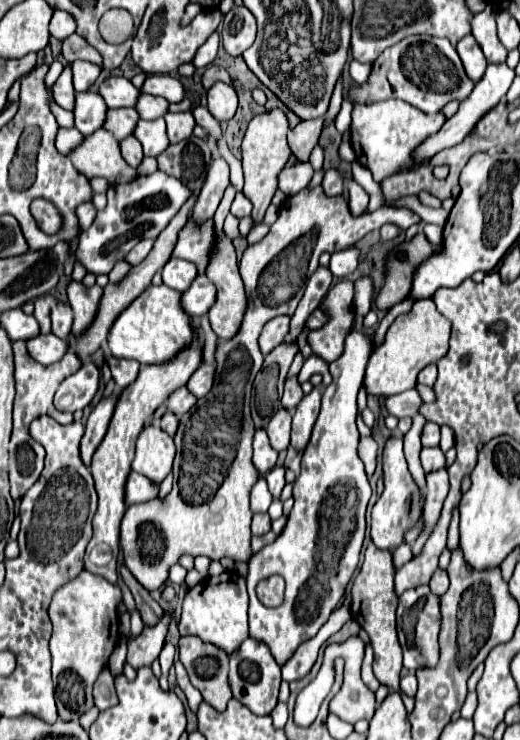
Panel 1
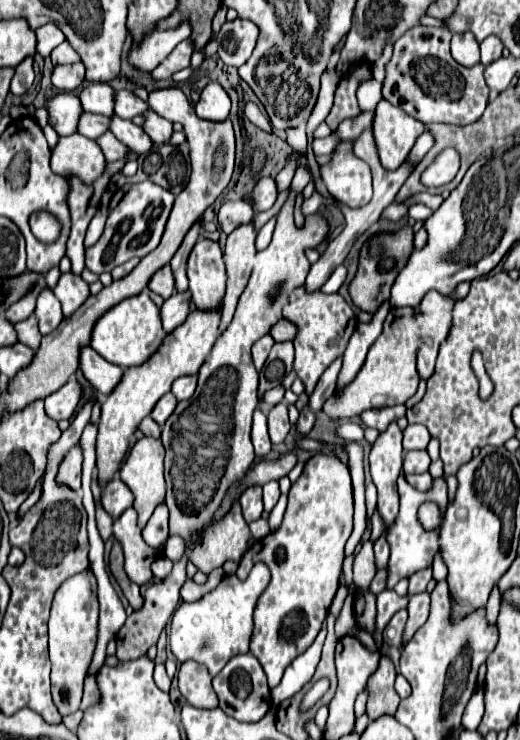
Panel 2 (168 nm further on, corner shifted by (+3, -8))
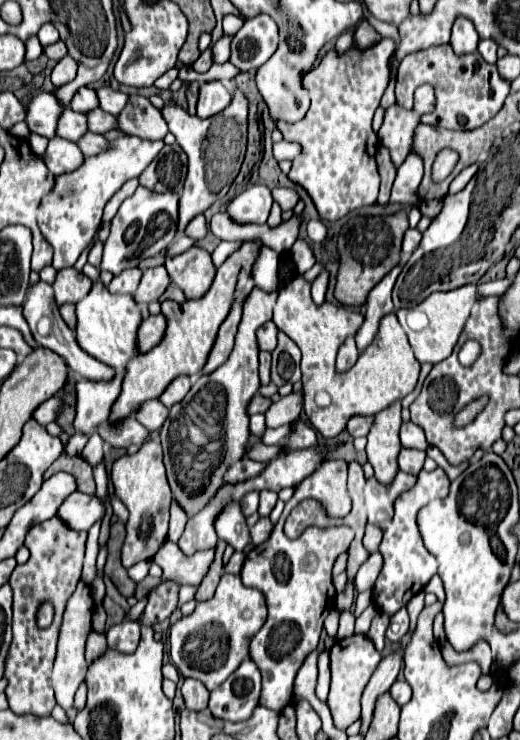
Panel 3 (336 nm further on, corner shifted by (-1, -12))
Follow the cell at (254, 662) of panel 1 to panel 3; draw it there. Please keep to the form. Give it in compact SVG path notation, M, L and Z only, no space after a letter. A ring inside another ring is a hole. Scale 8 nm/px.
M248 658L240 664L224 684L210 692L208 708L222 720L244 722L252 716L254 708L260 704L262 676L258 666Z

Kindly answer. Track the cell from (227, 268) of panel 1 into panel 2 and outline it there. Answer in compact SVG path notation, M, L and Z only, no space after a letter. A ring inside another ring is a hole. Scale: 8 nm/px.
M198 240L188 256L186 268L190 280L192 302L200 310L218 308L226 290L226 268L222 260L222 250L216 242Z

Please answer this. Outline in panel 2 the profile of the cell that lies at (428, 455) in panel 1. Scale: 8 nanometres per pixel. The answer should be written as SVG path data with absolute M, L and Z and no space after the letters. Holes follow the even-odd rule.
M412 450L404 452L404 474L416 474L416 472L428 472L430 458L426 450Z

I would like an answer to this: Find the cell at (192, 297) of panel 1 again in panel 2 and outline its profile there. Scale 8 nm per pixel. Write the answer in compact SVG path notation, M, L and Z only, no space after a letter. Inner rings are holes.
M182 292L182 294L174 294L172 298L164 300L164 304L160 306L160 320L162 320L162 328L164 332L172 332L176 326L180 326L188 312L190 312L190 292Z

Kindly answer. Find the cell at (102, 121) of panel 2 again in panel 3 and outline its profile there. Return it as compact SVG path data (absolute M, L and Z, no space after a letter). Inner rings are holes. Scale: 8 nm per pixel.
M68 108L68 112L64 112L64 116L60 118L58 136L66 138L66 140L72 140L72 142L78 142L86 132L88 132L86 114L78 114L78 112L72 112Z

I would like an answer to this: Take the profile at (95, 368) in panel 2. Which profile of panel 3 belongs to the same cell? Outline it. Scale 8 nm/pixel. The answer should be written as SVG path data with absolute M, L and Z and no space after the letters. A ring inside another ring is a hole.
M38 282L36 286L32 286L28 290L28 298L24 302L24 318L28 320L30 324L30 330L32 330L32 336L34 340L38 340L44 348L50 348L54 352L58 352L66 363L70 370L78 372L82 378L86 380L96 380L96 382L110 382L114 378L114 368L108 368L106 364L100 364L100 360L96 360L86 352L84 352L78 344L76 344L76 336L74 332L66 326L66 322L62 320L60 312L58 312L58 304L54 300L54 292L52 292L52 286L46 284L46 282Z

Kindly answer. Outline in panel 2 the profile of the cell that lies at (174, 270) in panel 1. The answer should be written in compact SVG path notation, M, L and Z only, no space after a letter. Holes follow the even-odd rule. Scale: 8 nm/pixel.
M166 264L164 268L160 268L158 272L154 272L154 276L148 282L148 288L156 294L160 294L162 298L170 298L174 294L174 276L170 266Z

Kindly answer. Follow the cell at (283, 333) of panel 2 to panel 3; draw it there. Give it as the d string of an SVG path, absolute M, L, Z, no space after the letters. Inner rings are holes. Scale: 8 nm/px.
M274 322L264 324L262 328L258 328L258 346L260 350L268 350L272 352L278 344L278 328Z

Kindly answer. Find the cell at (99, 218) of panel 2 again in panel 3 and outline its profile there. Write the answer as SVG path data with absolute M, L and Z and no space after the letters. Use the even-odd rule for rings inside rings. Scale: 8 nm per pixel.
M96 238L96 242L92 244L92 248L88 252L88 262L96 268L100 266L100 260L102 260L102 248L104 248L104 242L100 238Z

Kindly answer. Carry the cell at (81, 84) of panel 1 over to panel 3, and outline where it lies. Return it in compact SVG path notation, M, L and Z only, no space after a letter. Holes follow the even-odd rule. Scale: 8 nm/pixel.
M64 56L64 60L60 60L52 70L52 84L56 88L68 84L70 80L76 78L76 68L78 68L76 60L72 60L70 56Z

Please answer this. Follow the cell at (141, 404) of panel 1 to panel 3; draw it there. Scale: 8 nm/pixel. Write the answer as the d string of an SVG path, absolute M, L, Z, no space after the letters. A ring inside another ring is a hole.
M256 240L244 242L242 248L238 252L234 252L220 266L220 270L216 272L216 280L214 280L212 288L208 290L208 296L204 296L200 300L186 300L184 304L178 304L174 300L162 302L162 312L168 316L168 332L164 334L164 340L158 346L154 346L150 352L136 356L136 360L130 360L128 368L126 368L126 376L122 380L122 392L110 410L108 422L116 424L118 420L126 420L128 416L132 416L144 402L158 398L176 376L180 376L180 374L198 376L202 372L202 368L208 360L208 352L214 346L218 328L224 322L224 318L228 316L230 302L234 298L238 272L242 266L252 268L258 246L260 246L260 242L256 242Z

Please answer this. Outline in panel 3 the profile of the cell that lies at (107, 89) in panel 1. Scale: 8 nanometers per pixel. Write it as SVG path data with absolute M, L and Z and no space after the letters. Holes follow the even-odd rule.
M80 88L80 90L76 92L76 96L72 98L72 102L70 102L70 108L72 108L74 112L80 112L80 114L92 112L92 110L96 110L98 106L100 106L98 94L96 94L96 90L92 90L92 88Z

